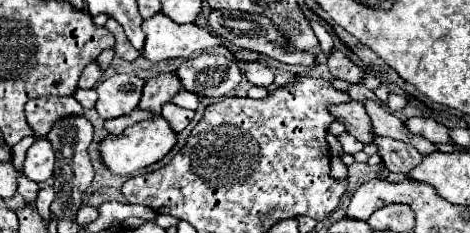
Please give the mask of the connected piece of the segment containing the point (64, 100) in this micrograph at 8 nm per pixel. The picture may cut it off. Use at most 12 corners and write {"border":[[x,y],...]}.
{"border":[[41,97],[25,105],[25,119],[35,137],[45,137],[63,115],[81,115],[69,97]]}

